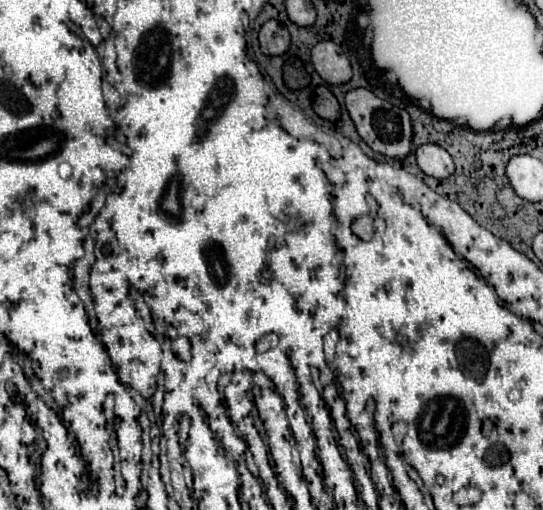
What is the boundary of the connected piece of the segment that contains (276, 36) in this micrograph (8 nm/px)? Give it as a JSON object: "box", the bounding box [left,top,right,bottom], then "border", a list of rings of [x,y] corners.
{"box":[258,20,290,56],"border":[[[268,20],[260,28],[260,32],[258,32],[258,42],[260,42],[262,54],[266,54],[266,56],[280,56],[290,46],[290,34],[288,34],[288,30],[280,22]]]}

